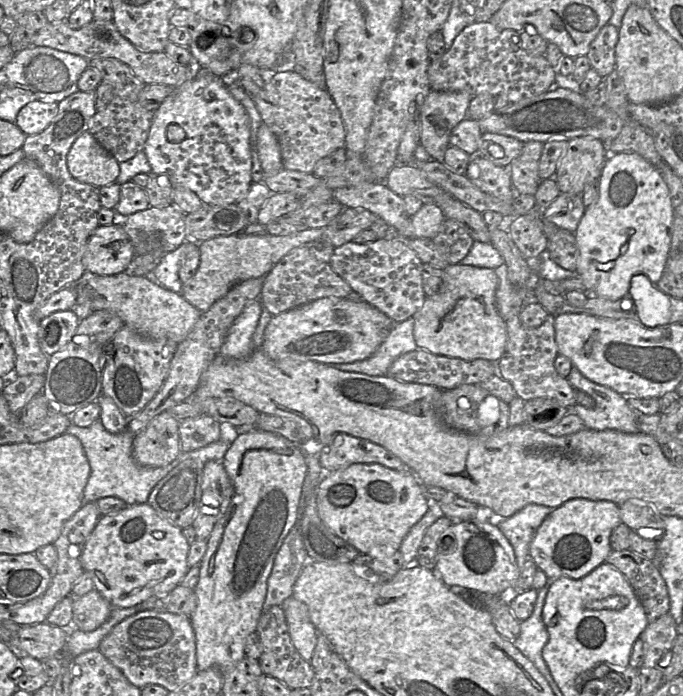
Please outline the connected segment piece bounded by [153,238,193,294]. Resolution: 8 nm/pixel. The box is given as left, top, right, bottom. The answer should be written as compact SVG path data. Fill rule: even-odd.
M188 238L176 250L165 254L153 270L154 277L162 287L178 294L183 288L183 283L179 278L179 269L191 241L193 240Z

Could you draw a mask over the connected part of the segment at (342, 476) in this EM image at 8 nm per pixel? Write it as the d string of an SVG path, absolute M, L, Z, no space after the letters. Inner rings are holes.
M355 463L324 473L317 485L316 495L318 513L323 524L362 555L368 555L378 545L392 547L396 552L410 529L430 509L430 501L423 495L421 482L412 471L397 471L380 464Z

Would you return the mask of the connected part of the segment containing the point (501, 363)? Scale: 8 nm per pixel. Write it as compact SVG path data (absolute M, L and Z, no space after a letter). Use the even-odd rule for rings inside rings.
M549 314L545 322L536 328L523 326L520 315L509 318L506 324L508 339L506 350L497 362L498 375L511 383L517 395L524 401L549 398L566 408L577 404L575 389L555 368L555 359L559 355L555 340L555 316Z

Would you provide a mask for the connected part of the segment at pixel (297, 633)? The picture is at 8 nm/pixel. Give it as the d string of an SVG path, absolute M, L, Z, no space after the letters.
M290 596L280 607L284 611L293 645L304 660L310 661L316 646L318 631L310 620L306 605Z

